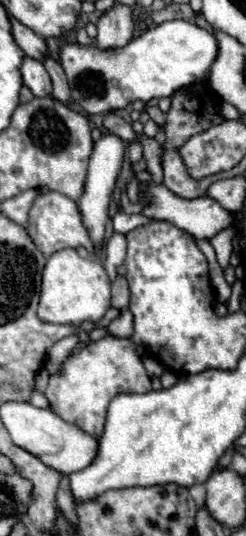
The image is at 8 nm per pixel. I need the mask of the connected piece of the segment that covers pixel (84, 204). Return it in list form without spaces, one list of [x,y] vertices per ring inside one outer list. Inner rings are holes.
[[[104,135],[100,141],[94,143],[94,151],[90,157],[90,167],[88,167],[88,179],[86,179],[86,187],[82,197],[78,199],[80,205],[80,213],[84,219],[86,229],[90,231],[90,237],[96,245],[96,249],[100,251],[102,247],[102,239],[104,239],[104,223],[108,217],[108,203],[110,203],[110,195],[116,183],[116,177],[120,173],[122,167],[122,157],[124,157],[124,143],[118,135]]]

